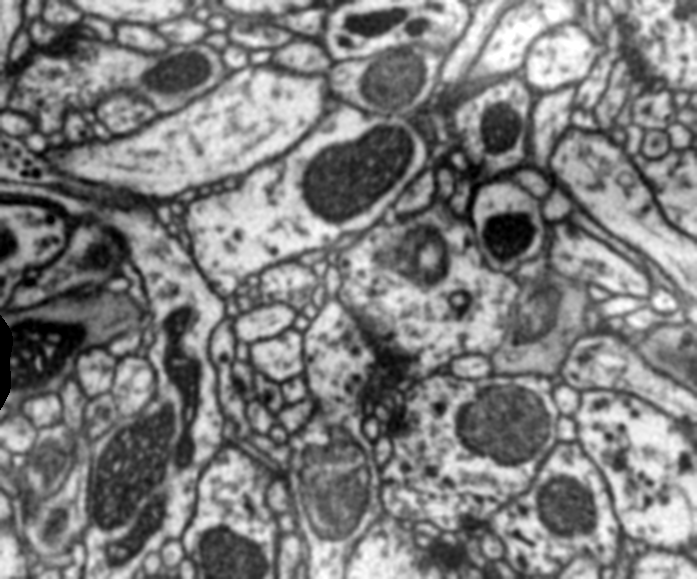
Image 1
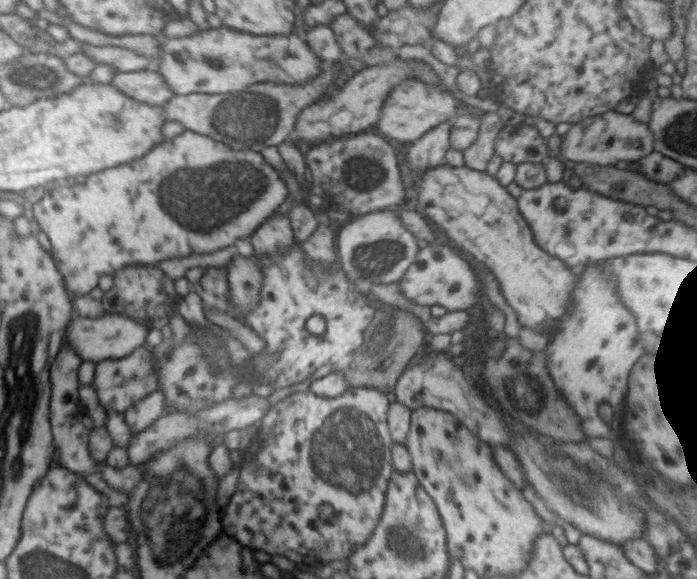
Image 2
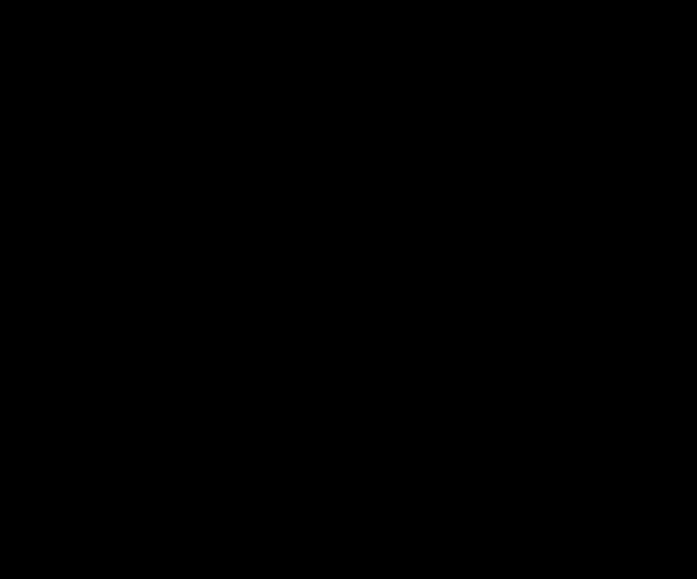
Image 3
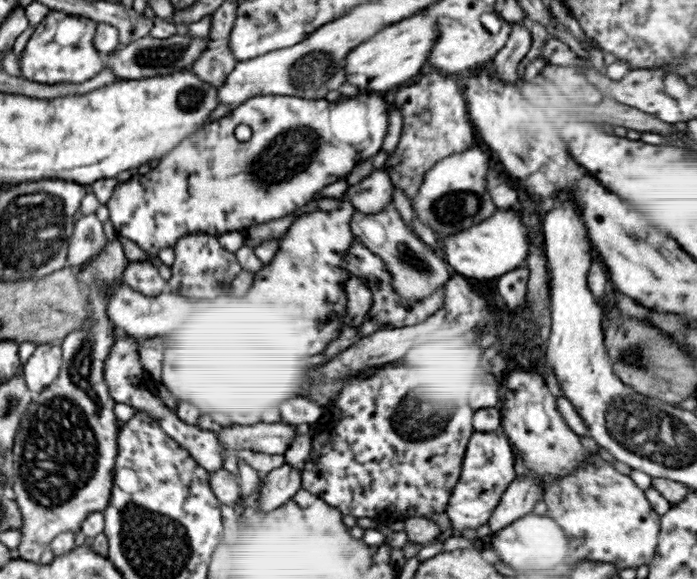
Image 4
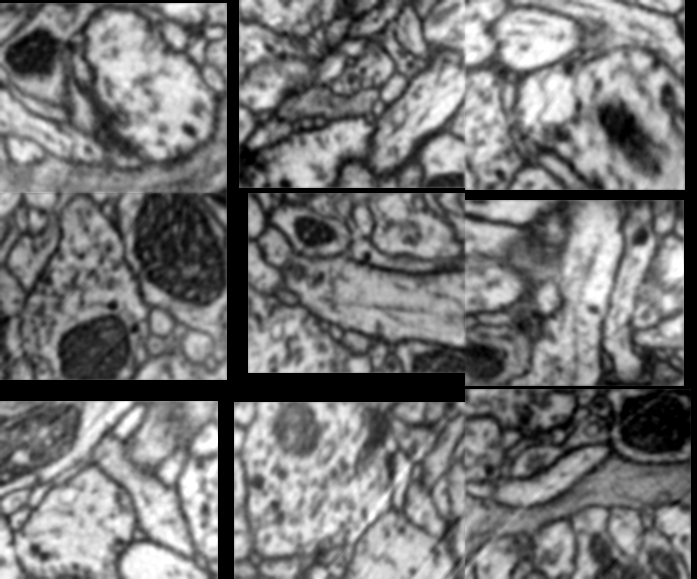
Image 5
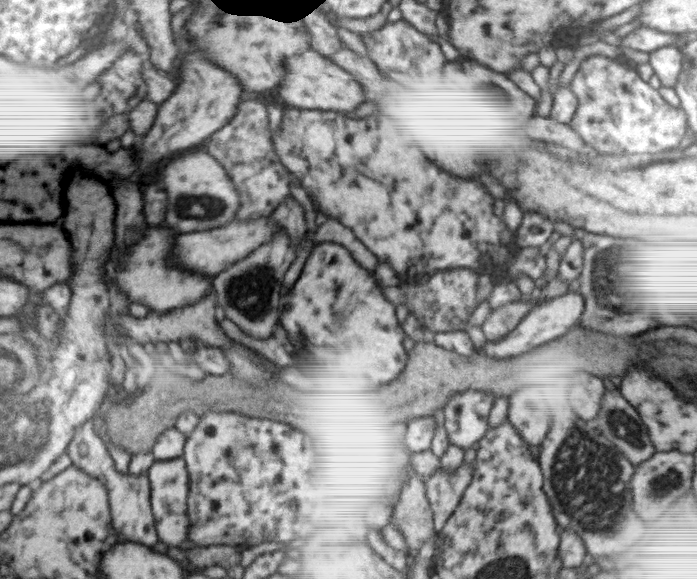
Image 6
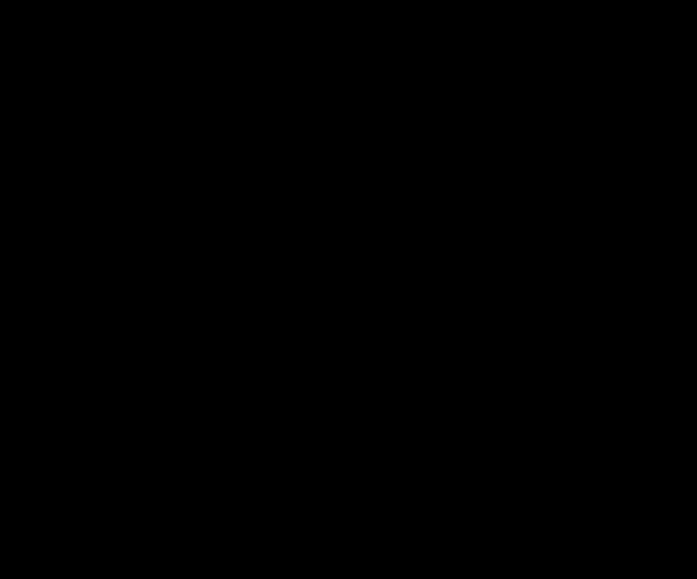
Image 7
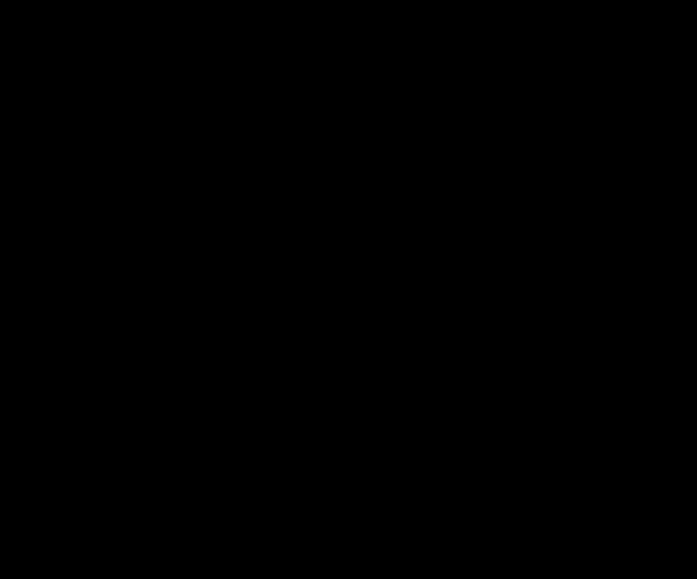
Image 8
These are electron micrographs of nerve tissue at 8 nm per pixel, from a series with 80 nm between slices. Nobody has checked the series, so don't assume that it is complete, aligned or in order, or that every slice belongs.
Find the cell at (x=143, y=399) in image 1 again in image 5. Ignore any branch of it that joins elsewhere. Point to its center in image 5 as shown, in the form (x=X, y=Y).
(x=624, y=525)

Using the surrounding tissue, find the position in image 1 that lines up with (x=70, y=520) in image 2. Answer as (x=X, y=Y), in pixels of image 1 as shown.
(x=242, y=493)

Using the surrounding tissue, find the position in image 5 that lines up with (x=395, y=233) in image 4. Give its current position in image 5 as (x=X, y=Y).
(x=45, y=17)

